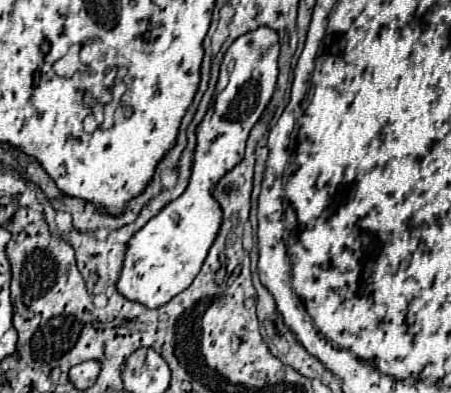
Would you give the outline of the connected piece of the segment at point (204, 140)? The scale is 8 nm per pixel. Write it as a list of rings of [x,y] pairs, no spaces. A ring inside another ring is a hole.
[[[258,27],[248,35],[240,35],[224,53],[212,103],[202,123],[196,127],[192,175],[186,191],[168,203],[168,207],[160,209],[128,241],[124,265],[116,283],[126,299],[138,301],[150,309],[160,307],[190,287],[198,275],[222,223],[222,211],[212,197],[212,189],[218,179],[234,169],[244,157],[248,133],[260,119],[276,87],[278,53],[278,35],[270,27]]]

